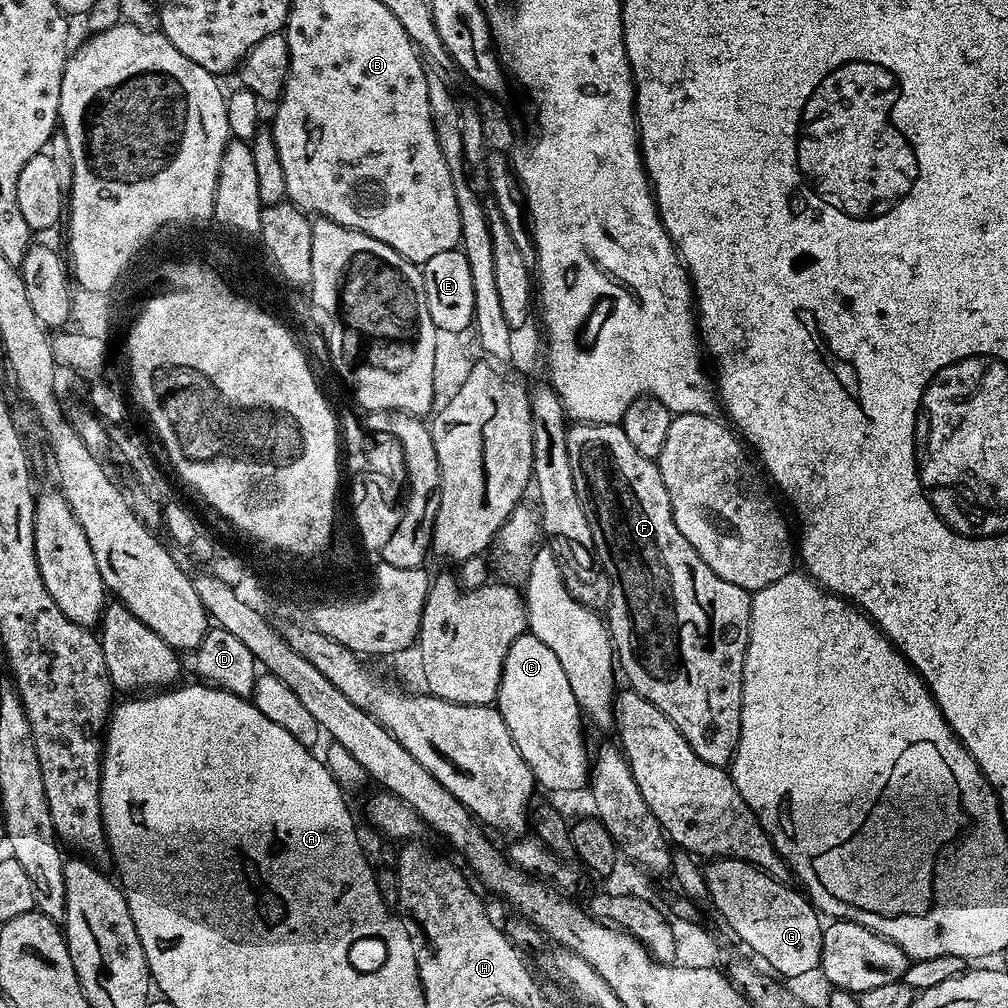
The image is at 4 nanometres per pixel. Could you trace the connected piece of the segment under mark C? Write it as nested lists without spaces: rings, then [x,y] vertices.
[[[531,634],[519,636],[514,641],[504,659],[504,673],[494,704],[510,730],[510,738],[514,738],[514,746],[518,746],[518,754],[526,758],[526,766],[530,766],[541,789],[545,788],[548,792],[580,792],[589,787],[590,748],[588,752],[584,745],[580,703],[574,698],[574,690],[570,690],[570,678],[566,678],[562,662],[558,662],[554,650],[550,650],[546,642]]]

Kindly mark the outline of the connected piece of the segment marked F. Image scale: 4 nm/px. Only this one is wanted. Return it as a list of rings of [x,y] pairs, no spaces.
[[[576,422],[568,429],[568,453],[570,454],[570,470],[574,474],[574,490],[578,490],[578,498],[581,500],[582,508],[586,512],[586,519],[590,524],[590,531],[593,534],[593,546],[595,558],[599,567],[603,568],[604,573],[609,578],[609,600],[606,605],[606,623],[608,626],[608,634],[612,637],[612,647],[614,649],[615,659],[618,661],[619,671],[629,680],[631,691],[642,694],[642,698],[646,698],[654,706],[658,706],[658,710],[662,710],[662,714],[666,714],[666,718],[670,718],[670,722],[674,722],[674,726],[686,738],[686,742],[690,742],[690,746],[694,750],[694,754],[698,754],[698,758],[702,758],[702,762],[710,762],[714,766],[724,768],[731,765],[733,756],[736,755],[736,747],[738,746],[738,738],[740,737],[740,711],[742,710],[742,682],[744,681],[744,655],[748,649],[748,626],[752,622],[752,596],[745,588],[734,586],[734,582],[726,582],[722,578],[718,578],[718,574],[714,574],[714,570],[710,570],[710,566],[706,566],[706,562],[702,562],[702,558],[694,550],[694,546],[690,546],[690,542],[686,542],[686,538],[682,538],[682,530],[678,530],[678,526],[674,523],[674,514],[670,506],[670,494],[666,490],[666,482],[662,482],[662,474],[660,473],[659,463],[653,457],[643,456],[638,450],[634,450],[634,445],[630,442],[630,438],[626,438],[623,427],[620,424],[585,424]]]

